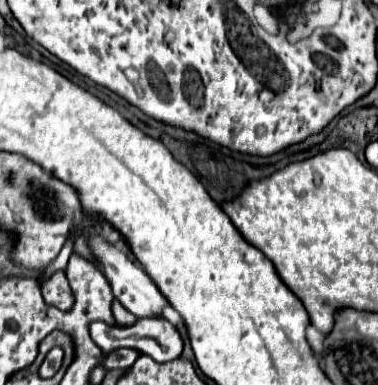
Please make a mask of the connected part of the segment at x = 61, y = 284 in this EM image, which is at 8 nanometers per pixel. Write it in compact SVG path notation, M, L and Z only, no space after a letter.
M57 271L49 277L45 277L41 281L41 291L49 305L53 305L61 311L69 311L73 307L73 291L69 287L65 271Z

